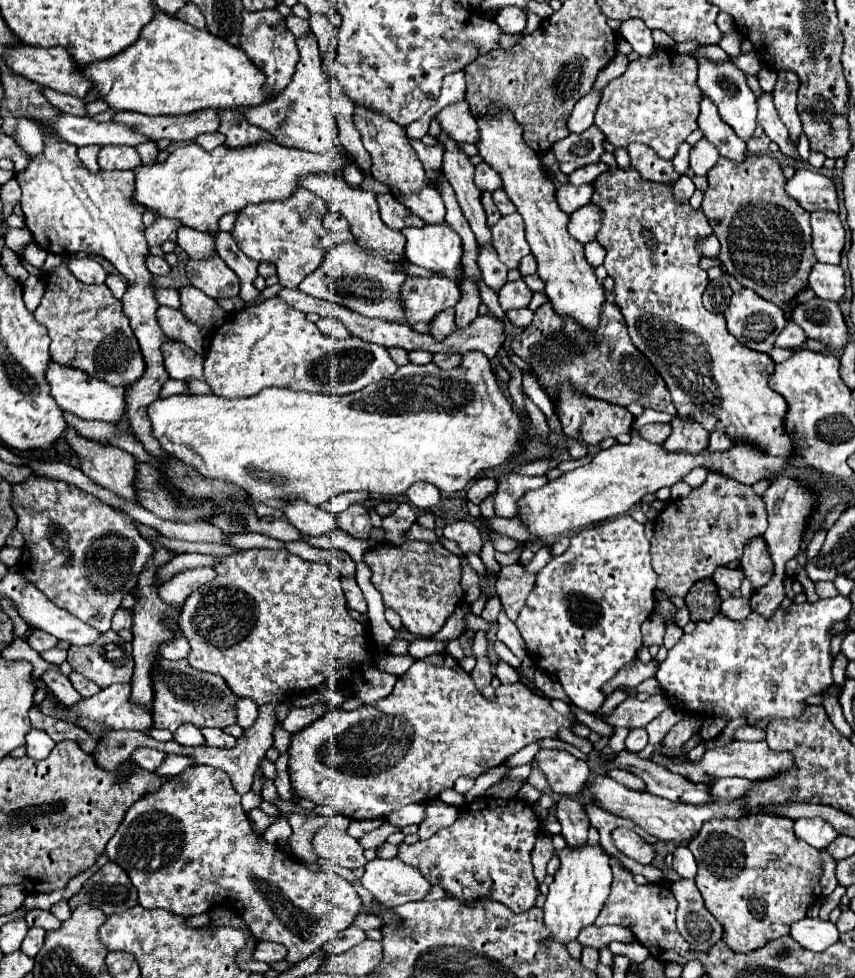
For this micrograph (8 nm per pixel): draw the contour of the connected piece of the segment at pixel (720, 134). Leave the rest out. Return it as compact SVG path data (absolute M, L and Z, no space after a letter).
M701 98L701 114L699 114L699 128L703 130L703 136L713 142L723 158L729 158L733 162L743 162L745 158L745 142L733 132L731 126L727 126L717 112L717 106L709 98Z

